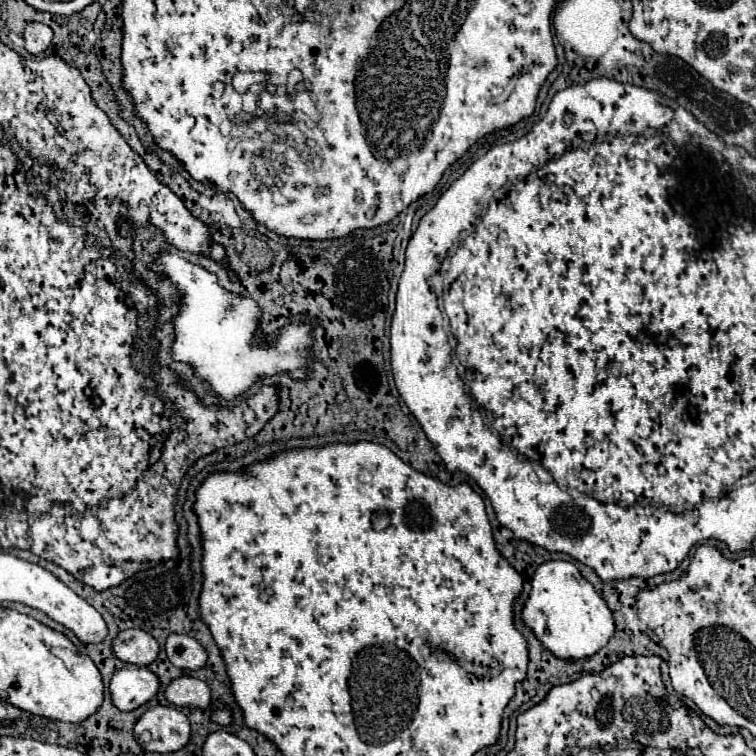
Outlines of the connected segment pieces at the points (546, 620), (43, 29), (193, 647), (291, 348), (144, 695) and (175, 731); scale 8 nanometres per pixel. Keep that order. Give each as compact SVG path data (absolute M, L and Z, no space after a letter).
M548 560L536 568L532 576L532 592L530 592L528 602L524 604L522 616L524 616L526 626L534 630L538 640L554 656L566 658L566 660L576 660L576 658L586 658L586 656L596 654L600 648L606 646L606 642L614 634L614 614L606 606L606 600L594 590L594 586L590 586L590 582L582 578L580 570L568 560Z
M30 22L24 28L24 48L30 54L40 54L52 44L52 30L46 24Z
M170 634L166 640L166 654L168 660L178 668L198 670L206 664L204 648L188 634Z
M160 254L160 260L152 266L156 274L172 278L186 294L182 300L180 314L176 322L176 342L172 348L174 360L190 362L196 368L196 374L210 382L212 390L222 398L232 400L234 396L248 390L256 378L270 376L278 372L290 372L294 378L304 378L306 374L306 356L310 354L312 340L308 336L310 324L298 322L296 326L286 326L278 332L278 340L270 348L250 346L248 340L258 328L260 308L252 298L242 298L230 294L218 286L218 278L206 272L202 266L190 264L174 254Z
M126 666L114 672L110 680L110 696L118 710L130 712L146 704L156 694L158 686L160 682L156 674L152 674L148 668Z
M152 706L138 718L134 738L148 752L168 754L184 748L190 738L190 722L174 706Z

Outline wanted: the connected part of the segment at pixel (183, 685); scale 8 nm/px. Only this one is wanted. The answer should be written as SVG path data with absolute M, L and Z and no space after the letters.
M190 676L172 680L164 692L166 700L178 708L208 708L210 688L206 682Z

